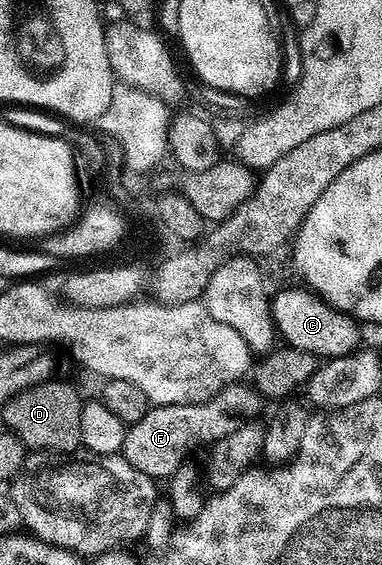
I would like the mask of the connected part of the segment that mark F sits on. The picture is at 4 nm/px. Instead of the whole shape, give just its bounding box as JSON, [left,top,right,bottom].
[121,381,264,479]

